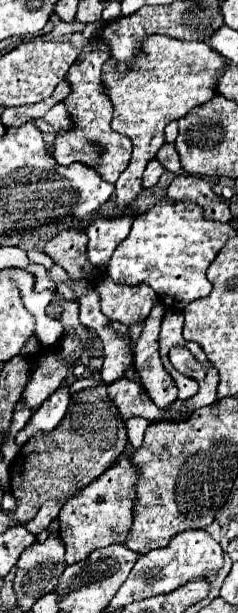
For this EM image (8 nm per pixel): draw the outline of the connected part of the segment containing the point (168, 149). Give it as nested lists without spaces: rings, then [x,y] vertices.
[[[164,143],[164,145],[160,147],[156,159],[158,159],[168,171],[172,171],[172,173],[180,173],[180,169],[182,169],[180,159],[178,159],[178,151],[176,151],[176,147],[174,147],[172,143]]]

